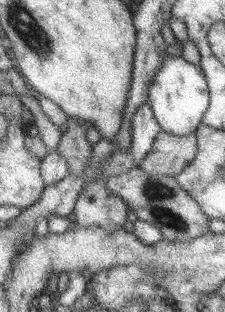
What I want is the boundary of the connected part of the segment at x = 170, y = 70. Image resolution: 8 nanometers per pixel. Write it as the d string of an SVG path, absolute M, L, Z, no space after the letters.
M165 53L165 58L154 75L153 82L148 87L148 106L150 106L153 115L162 127L162 131L174 134L176 136L186 136L187 134L198 133L203 126L203 116L209 108L209 88L203 71L199 71L196 66L186 61L181 55L169 57Z

